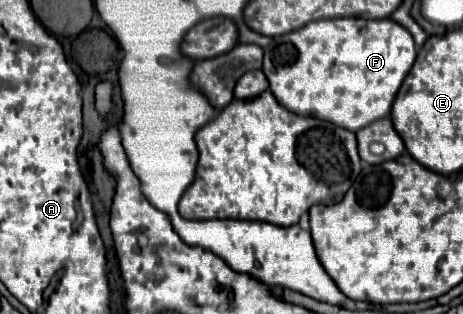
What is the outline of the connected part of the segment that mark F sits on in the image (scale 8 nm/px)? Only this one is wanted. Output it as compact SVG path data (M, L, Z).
M330 18L306 24L300 30L276 36L264 50L264 74L270 82L270 90L276 100L290 112L302 116L314 116L334 122L346 130L360 130L366 124L388 116L394 104L394 96L402 86L416 60L416 44L412 34L398 22L364 20L364 18Z

